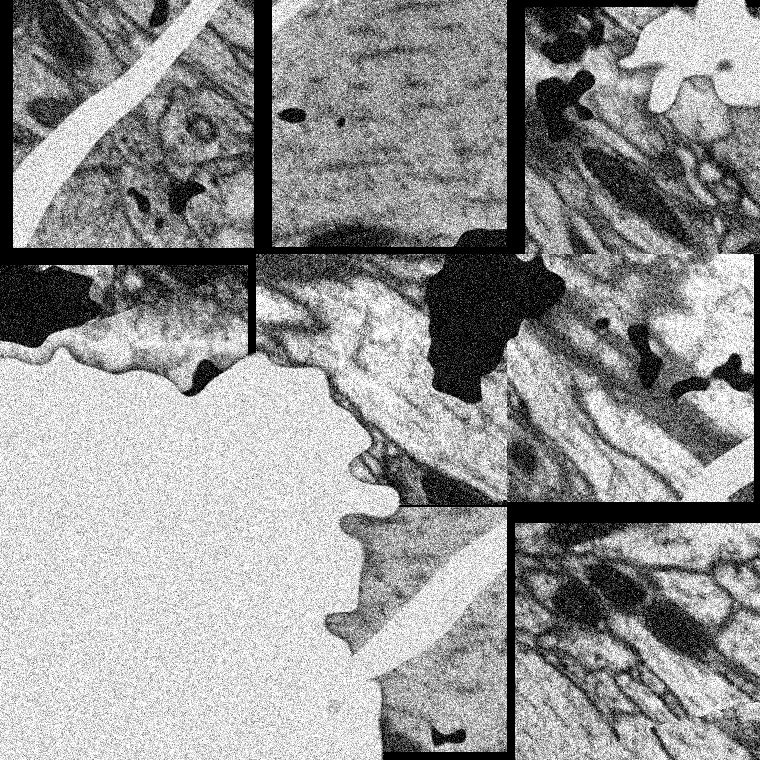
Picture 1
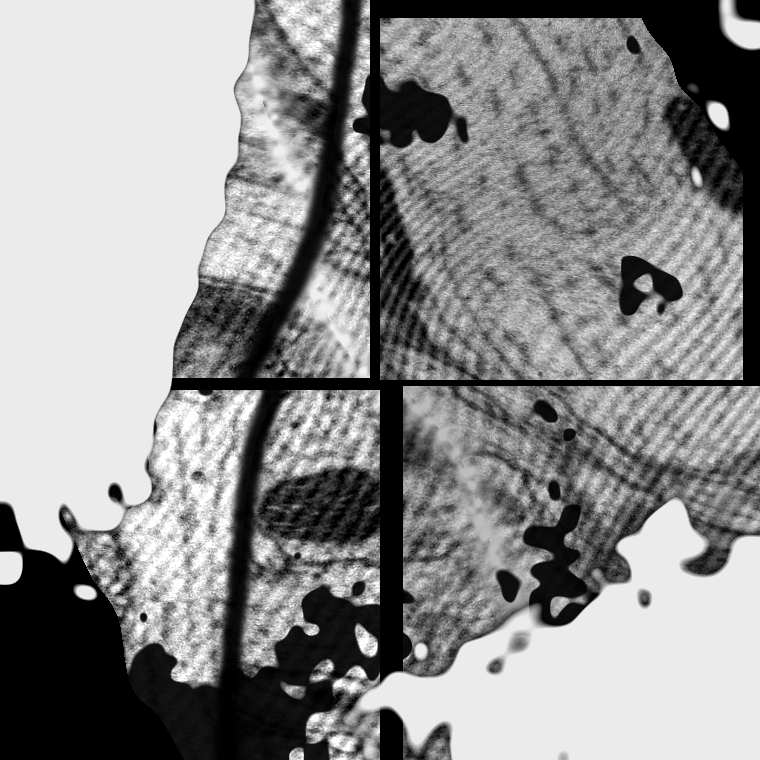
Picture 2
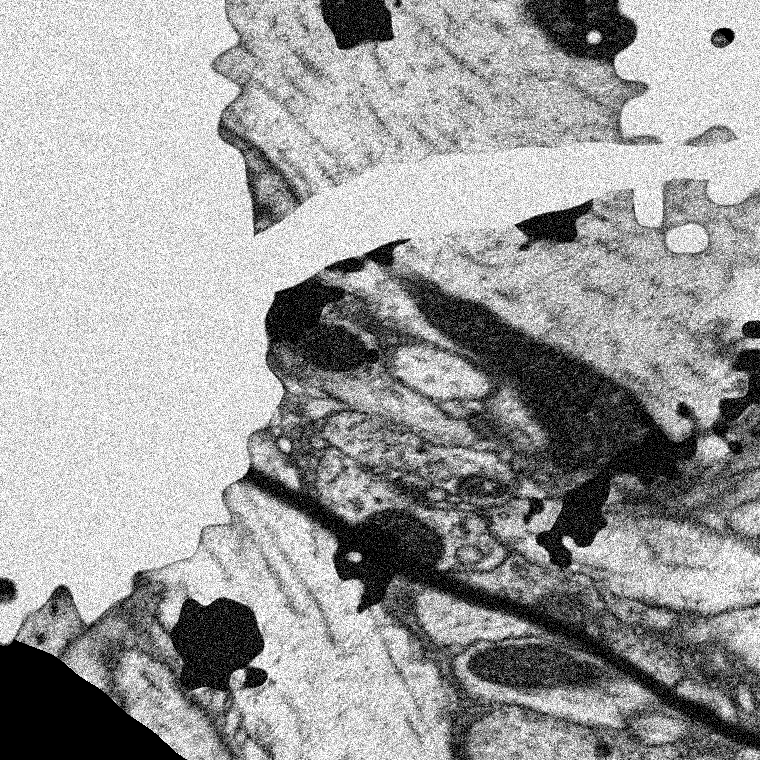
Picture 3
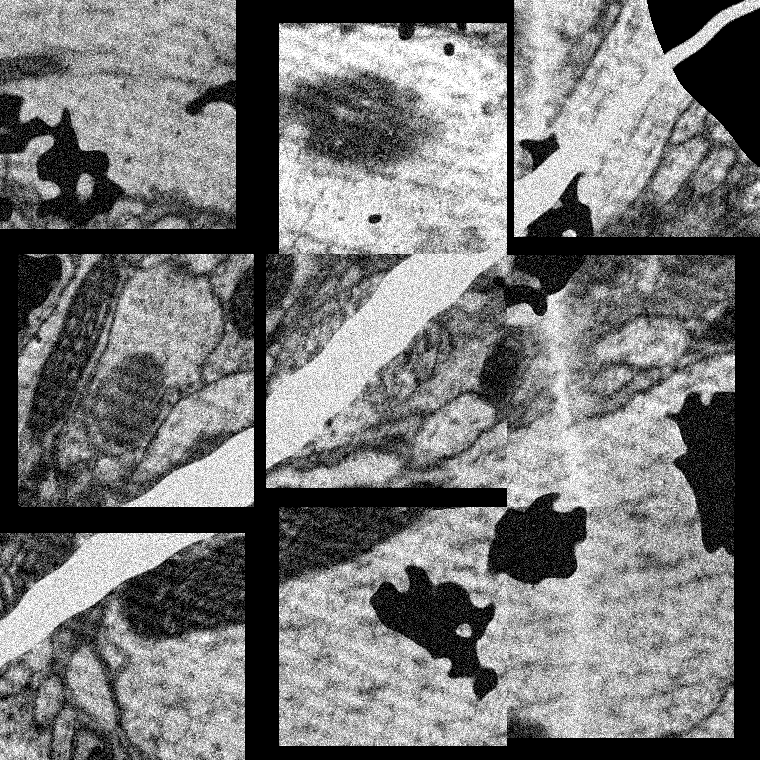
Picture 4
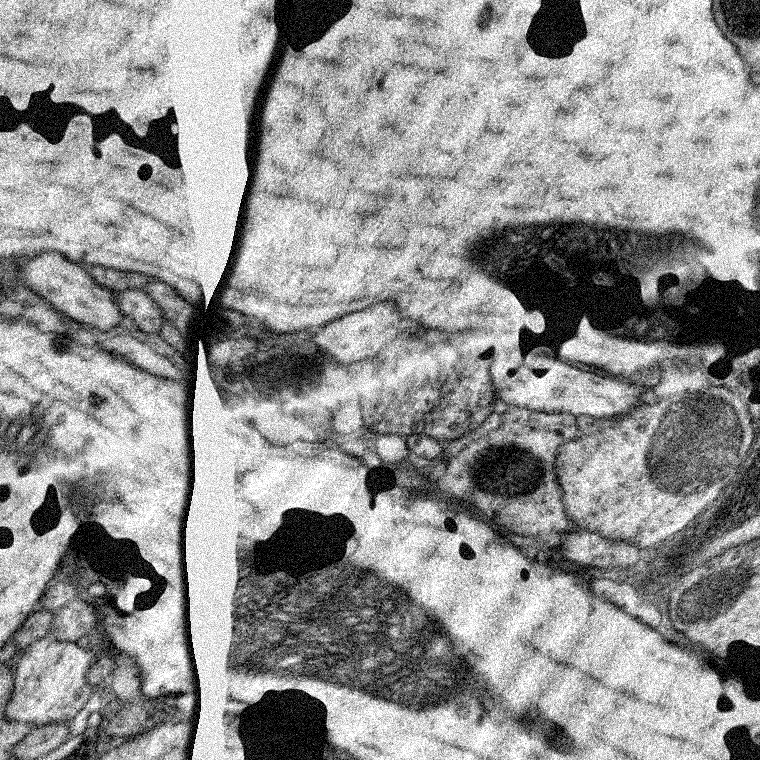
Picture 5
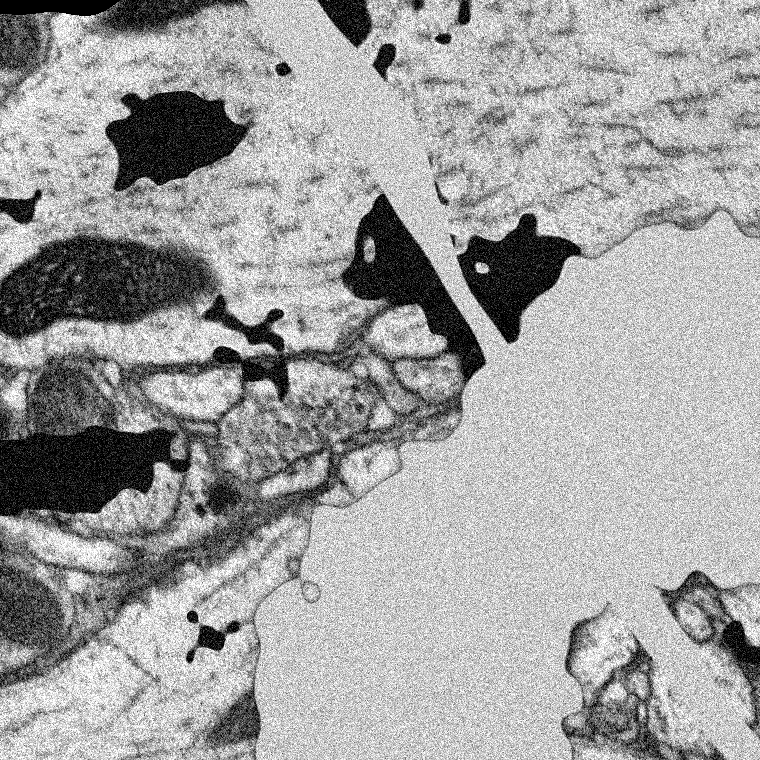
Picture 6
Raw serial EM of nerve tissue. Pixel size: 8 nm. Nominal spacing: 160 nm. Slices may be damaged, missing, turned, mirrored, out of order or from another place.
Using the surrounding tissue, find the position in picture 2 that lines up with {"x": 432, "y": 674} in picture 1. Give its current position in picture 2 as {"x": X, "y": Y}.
{"x": 485, "y": 244}

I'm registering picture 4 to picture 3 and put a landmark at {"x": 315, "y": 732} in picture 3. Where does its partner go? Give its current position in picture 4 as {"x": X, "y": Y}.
{"x": 126, "y": 39}

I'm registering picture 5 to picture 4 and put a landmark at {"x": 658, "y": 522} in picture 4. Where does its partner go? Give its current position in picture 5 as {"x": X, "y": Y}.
{"x": 141, "y": 110}

